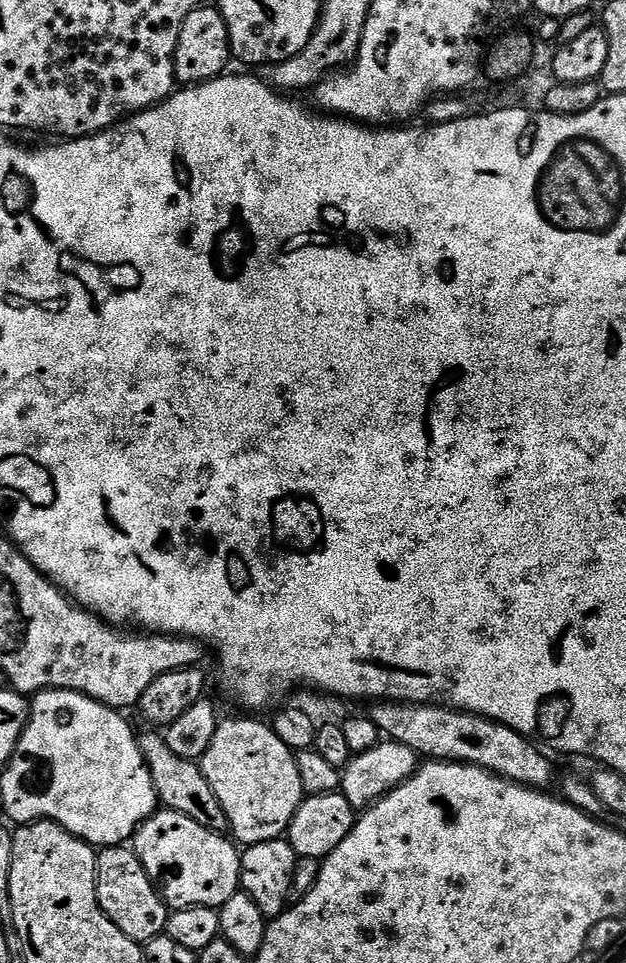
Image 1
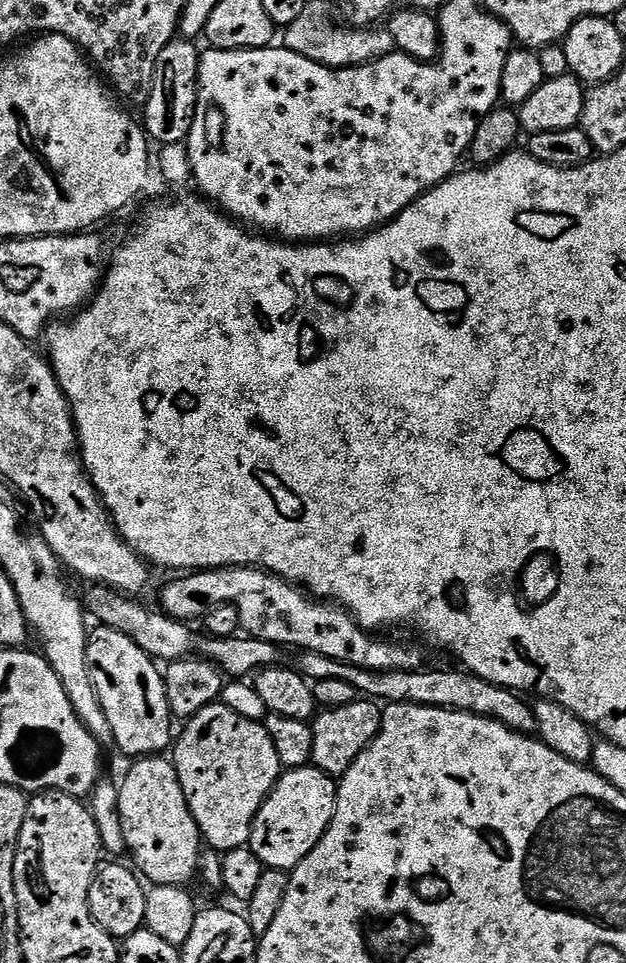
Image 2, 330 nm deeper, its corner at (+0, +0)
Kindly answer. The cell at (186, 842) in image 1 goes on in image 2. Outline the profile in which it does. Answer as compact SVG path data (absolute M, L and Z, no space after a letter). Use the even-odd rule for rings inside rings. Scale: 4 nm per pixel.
M163 755L146 756L133 763L136 765L118 784L118 810L124 847L127 855L132 855L131 863L138 869L139 875L153 885L179 888L191 885L191 880L197 879L202 837L190 814L186 794L182 794L176 765L171 759L164 759L168 758Z

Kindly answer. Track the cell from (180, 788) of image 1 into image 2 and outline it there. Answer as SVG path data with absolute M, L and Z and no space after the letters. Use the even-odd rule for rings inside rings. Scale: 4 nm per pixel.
M96 626L96 629L94 627L91 629L88 637L86 662L90 670L90 682L98 694L102 710L106 714L110 740L113 740L126 755L132 756L131 758L167 753L167 748L169 751L174 744L174 732L172 736L174 717L166 698L166 686L161 669L156 669L157 661L141 650L126 634L120 633L114 628Z

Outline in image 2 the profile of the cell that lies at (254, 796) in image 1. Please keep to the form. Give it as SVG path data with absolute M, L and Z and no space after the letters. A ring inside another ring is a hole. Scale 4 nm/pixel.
M222 702L206 706L185 724L188 725L184 733L181 736L179 733L174 744L174 763L182 794L186 794L190 814L198 826L203 843L221 854L245 847L251 841L252 823L256 820L258 810L282 775L278 750L274 750L274 742L261 721L242 718L242 714L234 714L234 710Z

